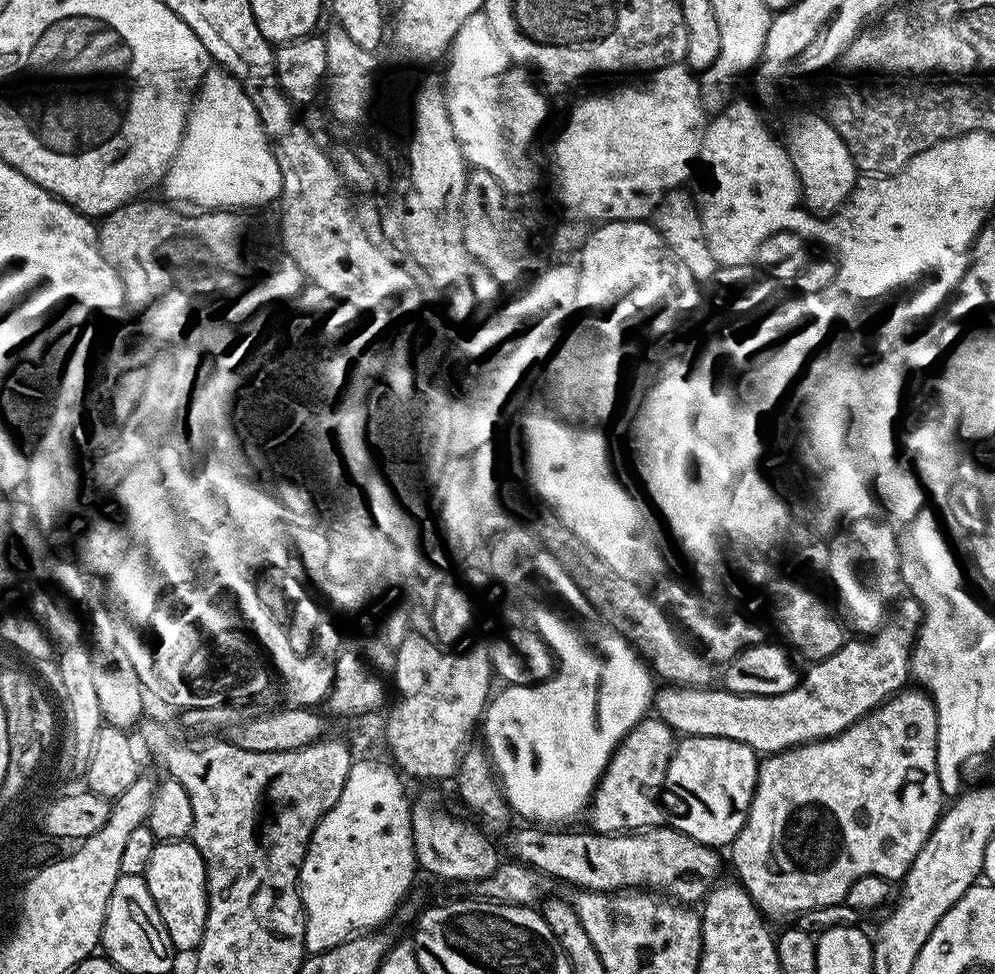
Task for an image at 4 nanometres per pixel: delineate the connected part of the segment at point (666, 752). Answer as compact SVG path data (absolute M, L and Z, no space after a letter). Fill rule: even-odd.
M658 718L639 720L629 730L612 752L596 788L592 791L590 807L586 812L591 831L605 834L645 832L665 823L666 813L662 803L662 789L668 763L678 740L672 728Z

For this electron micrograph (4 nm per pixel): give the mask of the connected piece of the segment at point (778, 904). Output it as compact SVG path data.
M905 690L896 693L892 699L879 704L872 712L868 712L858 722L854 722L845 732L840 732L828 740L815 740L812 744L799 744L797 748L788 748L785 752L773 752L765 755L759 761L756 770L756 789L754 798L750 802L750 810L742 830L732 841L732 864L736 867L735 879L743 884L748 897L756 903L757 908L765 917L789 916L795 917L802 912L809 912L811 908L821 908L831 904L841 903L847 897L850 886L858 882L858 878L867 876L881 876L889 882L903 881L912 859L922 850L926 838L936 828L936 821L942 815L945 807L944 792L940 789L942 770L936 764L936 739L938 738L938 722L936 721L936 707L932 705L932 698L923 690Z

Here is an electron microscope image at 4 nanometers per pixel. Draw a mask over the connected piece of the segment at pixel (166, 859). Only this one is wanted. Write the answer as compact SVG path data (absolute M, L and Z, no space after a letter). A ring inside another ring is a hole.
M191 839L157 843L143 878L158 906L158 914L166 926L173 949L177 953L191 953L199 948L208 913L208 879L204 873L202 854L198 854Z

